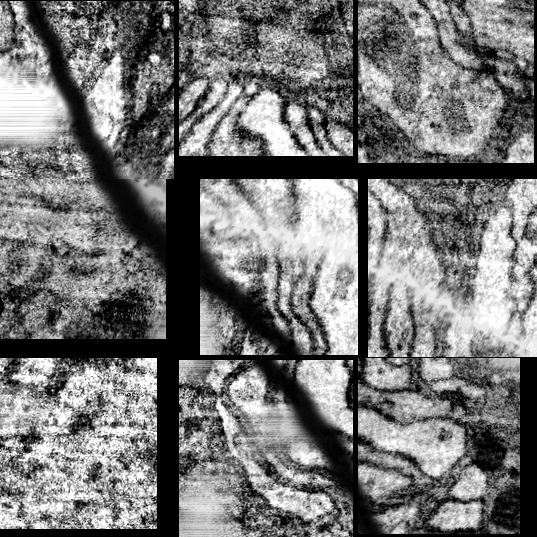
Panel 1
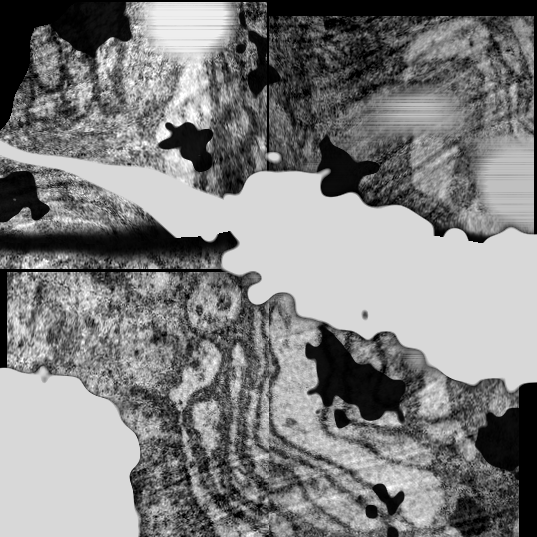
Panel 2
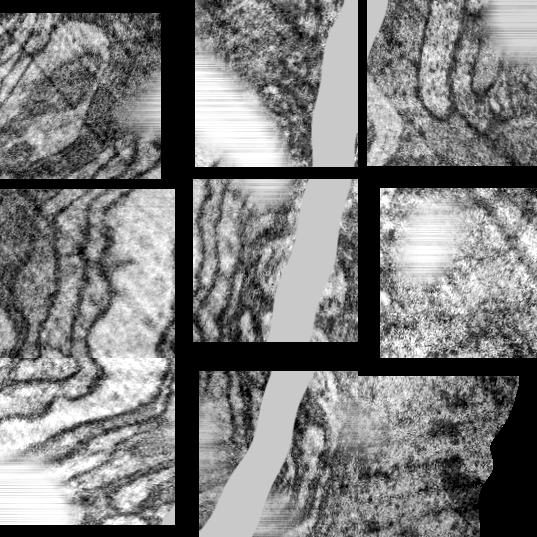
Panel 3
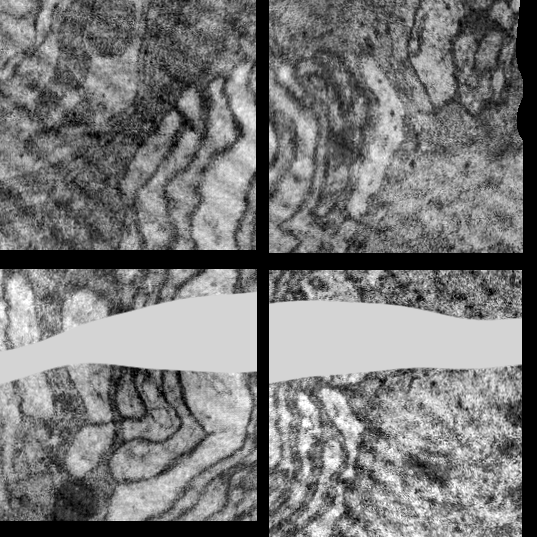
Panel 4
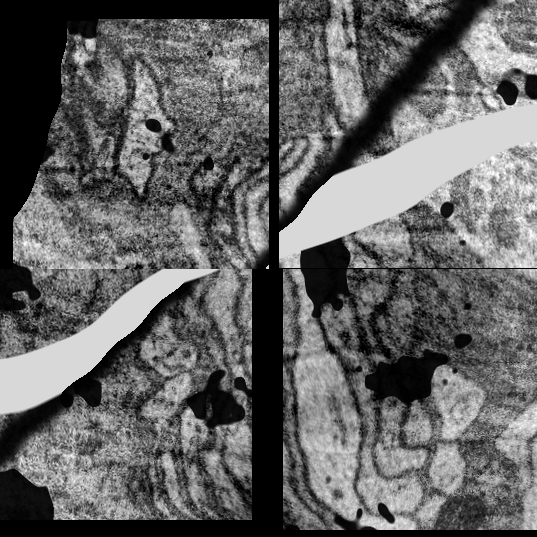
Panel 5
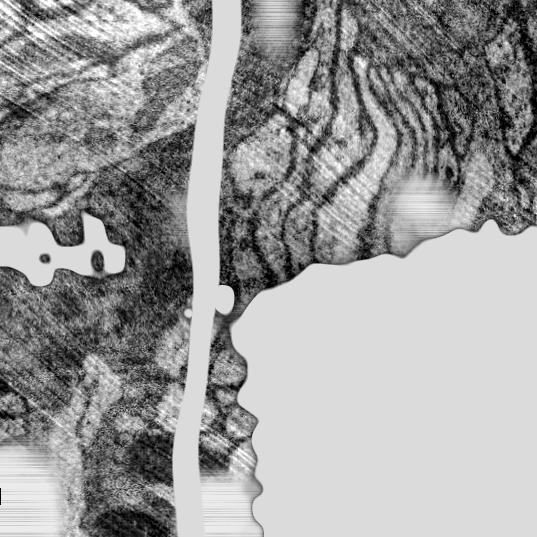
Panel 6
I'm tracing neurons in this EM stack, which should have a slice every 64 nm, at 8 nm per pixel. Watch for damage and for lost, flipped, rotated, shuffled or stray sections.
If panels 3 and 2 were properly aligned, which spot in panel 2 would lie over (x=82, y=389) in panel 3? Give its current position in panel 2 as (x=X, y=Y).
(x=324, y=433)

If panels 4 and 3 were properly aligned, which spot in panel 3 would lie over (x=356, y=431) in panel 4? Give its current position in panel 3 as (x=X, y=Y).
(x=342, y=424)

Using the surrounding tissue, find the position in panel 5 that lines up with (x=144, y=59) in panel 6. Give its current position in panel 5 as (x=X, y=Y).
(x=450, y=80)

